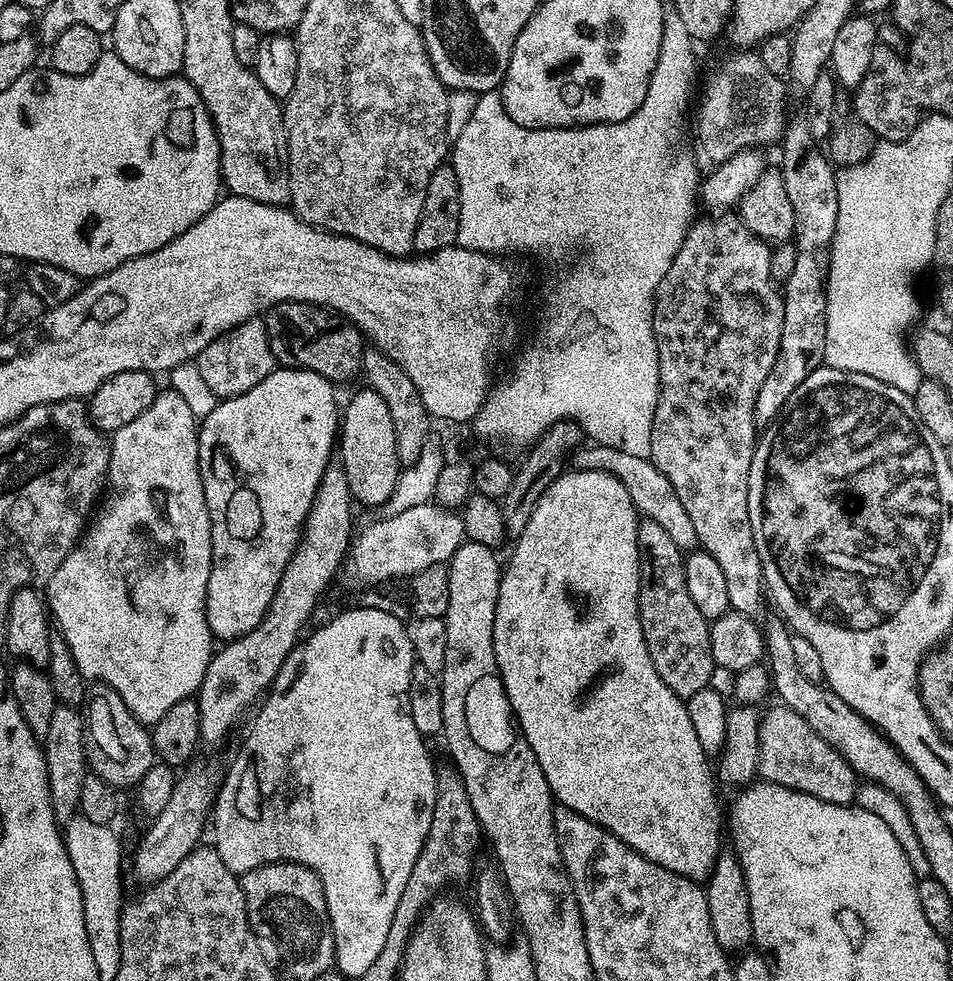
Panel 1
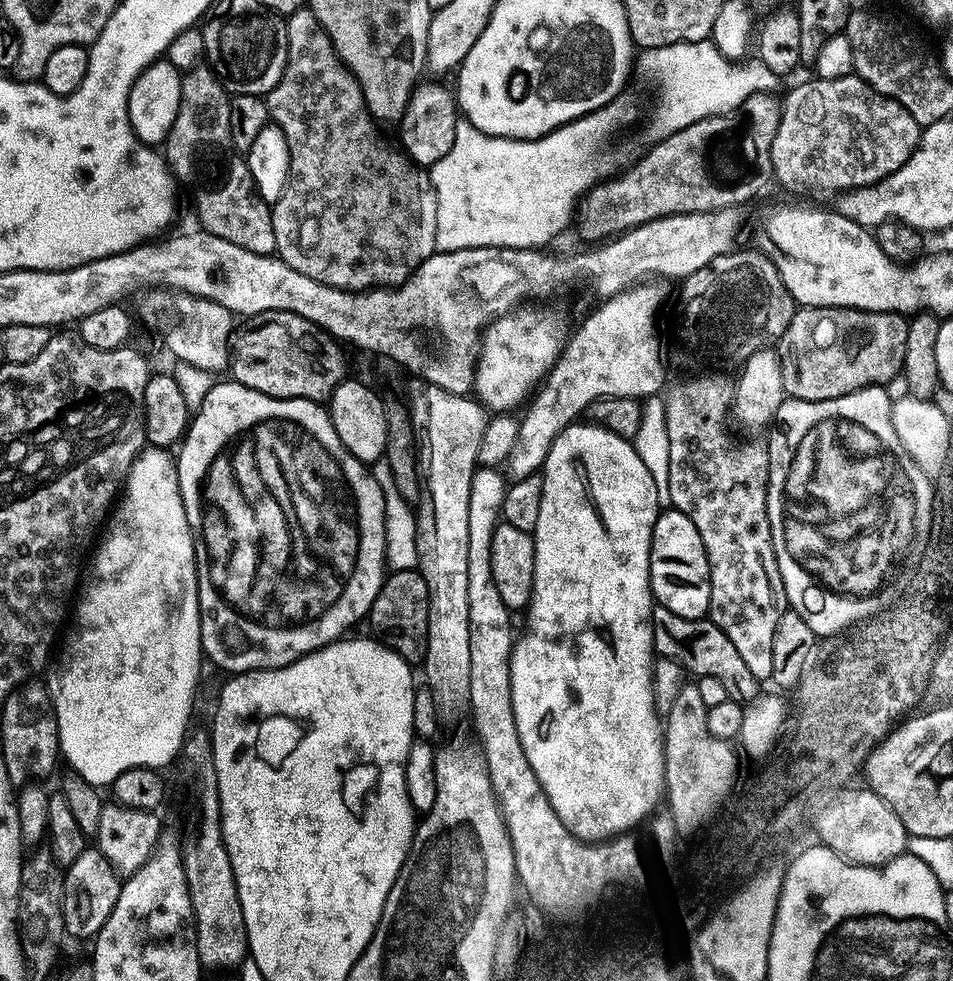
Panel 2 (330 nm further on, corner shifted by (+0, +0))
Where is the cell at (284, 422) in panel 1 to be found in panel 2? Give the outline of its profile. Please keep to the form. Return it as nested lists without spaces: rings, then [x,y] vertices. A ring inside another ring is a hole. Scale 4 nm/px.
[[[231,378],[225,380],[225,384],[216,382],[213,385],[199,411],[191,417],[188,431],[178,448],[180,456],[177,455],[175,461],[182,506],[186,510],[186,522],[190,522],[192,540],[196,544],[200,647],[207,659],[209,656],[218,667],[225,668],[225,673],[235,674],[253,672],[256,668],[286,666],[341,639],[347,633],[344,632],[347,628],[354,627],[359,620],[363,621],[367,617],[374,598],[378,598],[378,590],[384,584],[386,575],[384,500],[383,492],[372,477],[369,465],[354,458],[354,454],[350,454],[350,450],[342,446],[342,438],[338,438],[338,430],[334,430],[327,407],[321,406],[315,400],[274,398],[258,390],[250,390],[250,386],[242,386]]]

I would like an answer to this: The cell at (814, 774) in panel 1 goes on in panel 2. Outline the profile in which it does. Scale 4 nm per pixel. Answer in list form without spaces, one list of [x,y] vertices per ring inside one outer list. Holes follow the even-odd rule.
[[[861,786],[858,789],[842,791],[826,806],[828,812],[820,819],[820,831],[823,832],[823,847],[834,850],[851,864],[864,864],[870,868],[870,862],[877,866],[889,864],[892,854],[902,850],[902,842],[909,842],[909,836],[902,836],[902,824],[894,818],[894,810],[882,806],[882,797],[871,788]]]

